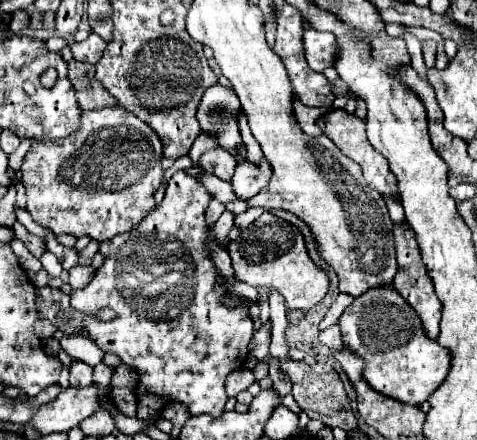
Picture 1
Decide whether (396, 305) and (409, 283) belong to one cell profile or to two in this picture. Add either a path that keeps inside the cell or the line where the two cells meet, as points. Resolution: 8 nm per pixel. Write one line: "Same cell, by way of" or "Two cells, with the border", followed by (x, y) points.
Two cells, with the border (393, 287), (404, 300), (408, 301), (409, 307), (412, 307), (413, 311), (420, 317), (424, 334), (428, 338), (437, 341)

